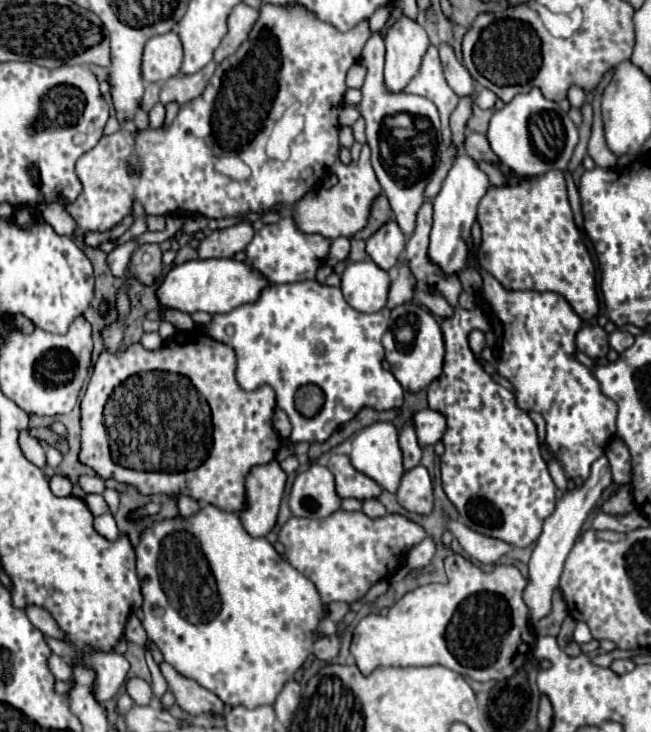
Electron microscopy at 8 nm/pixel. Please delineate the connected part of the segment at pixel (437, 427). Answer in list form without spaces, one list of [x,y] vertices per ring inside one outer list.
[[[423,409],[423,411],[417,411],[413,415],[413,423],[415,423],[415,429],[417,429],[417,437],[419,437],[419,445],[425,447],[425,445],[435,445],[443,433],[445,433],[445,417],[439,413],[439,411],[433,411],[433,409]]]

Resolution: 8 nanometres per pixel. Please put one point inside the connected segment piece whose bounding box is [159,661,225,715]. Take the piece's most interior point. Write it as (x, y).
(191, 697)

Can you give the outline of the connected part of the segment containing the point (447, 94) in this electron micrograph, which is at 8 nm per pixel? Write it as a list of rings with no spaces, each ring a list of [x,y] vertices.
[[[429,45],[423,63],[417,71],[417,75],[409,81],[409,85],[403,89],[403,93],[415,93],[421,97],[431,99],[441,115],[441,133],[445,147],[451,145],[451,129],[449,129],[449,115],[453,113],[455,105],[459,103],[459,95],[447,85],[443,67],[439,61],[439,53],[435,45]]]

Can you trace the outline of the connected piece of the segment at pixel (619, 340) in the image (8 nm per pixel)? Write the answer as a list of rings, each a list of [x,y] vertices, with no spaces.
[[[613,331],[613,333],[609,335],[609,343],[611,343],[611,347],[613,347],[613,349],[615,349],[617,353],[623,353],[623,349],[631,347],[631,341],[635,341],[631,333],[623,333],[623,331]]]

